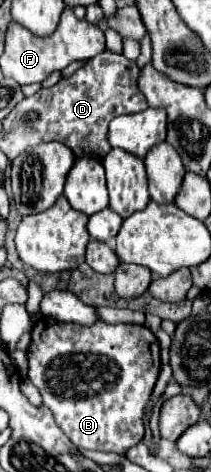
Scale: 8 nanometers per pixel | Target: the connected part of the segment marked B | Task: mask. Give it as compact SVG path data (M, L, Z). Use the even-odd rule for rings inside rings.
M41 317L31 331L29 379L39 389L43 405L51 409L55 423L63 433L79 447L93 451L125 453L129 447L143 439L143 409L151 397L155 381L159 377L159 341L143 325L111 325L95 323L93 327L81 327L75 323L63 323L53 317Z

